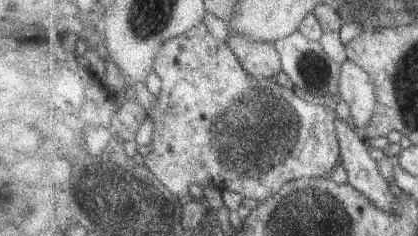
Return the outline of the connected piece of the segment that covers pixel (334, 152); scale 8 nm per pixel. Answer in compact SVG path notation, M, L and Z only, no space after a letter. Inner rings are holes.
M200 23L198 26L192 28L191 31L186 32L186 34L180 35L178 38L172 38L172 40L166 40L166 42L160 46L159 56L156 59L156 72L159 73L157 79L156 100L151 107L146 108L146 119L139 126L135 139L137 140L138 144L140 144L140 146L148 146L148 144L152 144L152 150L144 157L144 165L148 167L153 173L155 173L155 175L166 185L166 188L168 188L168 190L173 192L176 196L187 196L189 194L188 190L190 190L190 186L216 186L218 190L232 190L245 198L251 198L259 202L263 202L268 197L274 196L287 182L303 179L306 177L318 178L329 176L332 173L332 170L336 168L336 164L340 162L341 148L338 146L336 126L336 120L338 120L338 118L336 118L336 112L334 108L330 108L324 104L316 104L310 97L306 97L306 95L298 92L295 88L288 89L280 86L280 84L278 84L274 78L256 78L255 76L252 76L252 74L247 72L247 69L244 68L243 64L240 64L240 60L238 60L236 53L230 48L230 45L227 43L227 41L221 41L220 39L212 36L212 34L208 32L206 24Z

